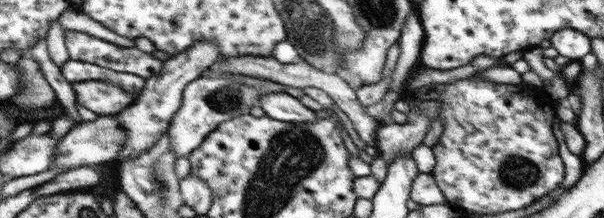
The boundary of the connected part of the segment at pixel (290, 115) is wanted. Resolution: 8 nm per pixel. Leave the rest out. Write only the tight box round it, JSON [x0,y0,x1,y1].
[258,92,320,123]

